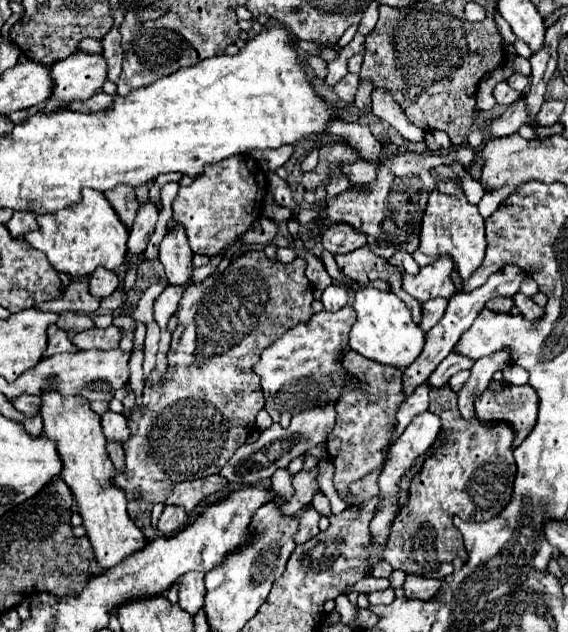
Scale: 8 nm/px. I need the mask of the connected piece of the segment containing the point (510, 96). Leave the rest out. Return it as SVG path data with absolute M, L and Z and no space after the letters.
M500 82L500 84L496 84L496 88L494 88L494 98L496 98L496 102L502 104L502 106L508 106L508 104L516 102L520 96L522 96L522 94L516 92L516 90L512 90L506 82Z

